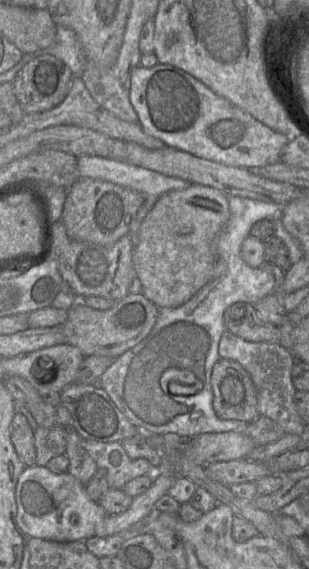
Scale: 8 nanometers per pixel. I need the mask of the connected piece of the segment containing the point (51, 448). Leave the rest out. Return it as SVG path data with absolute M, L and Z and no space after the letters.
M57 426L54 428L38 428L33 431L36 449L35 465L45 467L55 456L65 454L67 445L67 429Z

